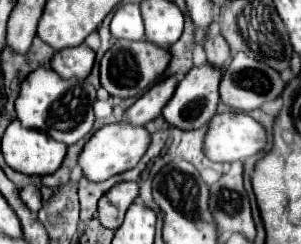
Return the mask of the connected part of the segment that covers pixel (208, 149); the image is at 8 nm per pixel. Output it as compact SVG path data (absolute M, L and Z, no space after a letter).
M226 111L210 119L204 153L210 161L244 161L266 147L266 131L248 113Z

